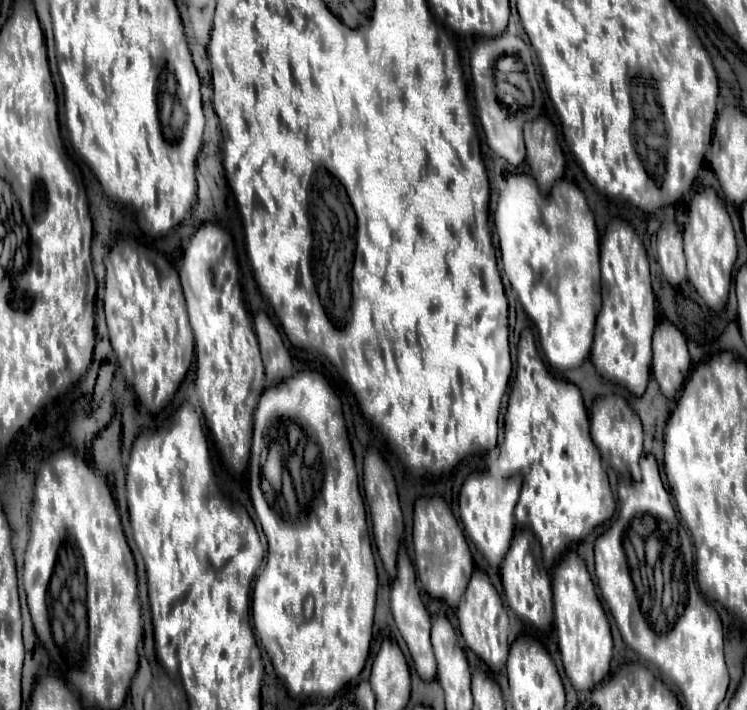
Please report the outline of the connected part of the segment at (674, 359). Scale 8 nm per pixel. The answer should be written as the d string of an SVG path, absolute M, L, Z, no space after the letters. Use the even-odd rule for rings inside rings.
M665 318L659 320L653 336L651 370L661 386L661 392L673 398L677 390L683 386L689 368L691 368L691 358L685 336L673 322Z

